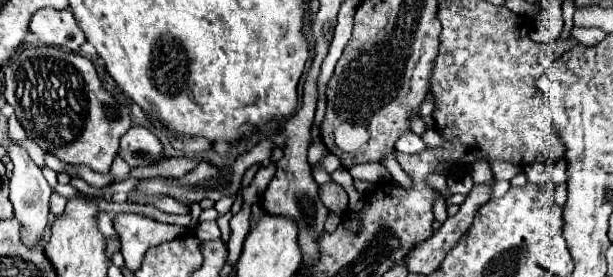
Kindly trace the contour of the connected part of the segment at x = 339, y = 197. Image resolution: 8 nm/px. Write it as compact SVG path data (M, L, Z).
M335 182L323 184L319 188L319 198L335 214L343 214L347 210L347 192Z

